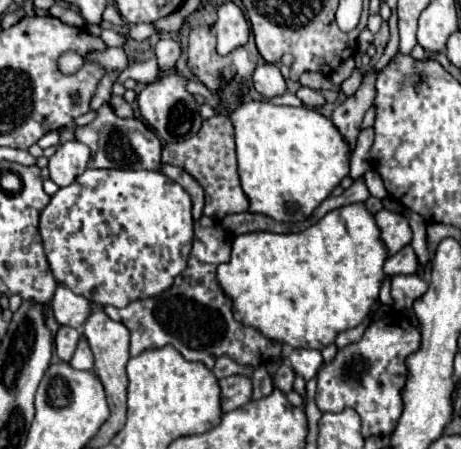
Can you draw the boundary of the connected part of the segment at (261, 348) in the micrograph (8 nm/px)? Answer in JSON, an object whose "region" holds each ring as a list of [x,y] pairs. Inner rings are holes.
{"region":[[[201,216],[201,220],[195,222],[195,238],[187,268],[175,278],[169,290],[161,292],[159,296],[127,304],[125,308],[105,306],[109,318],[129,328],[131,356],[139,356],[145,350],[173,346],[185,360],[203,362],[207,368],[213,368],[215,360],[221,356],[229,356],[241,366],[259,366],[263,362],[281,358],[281,344],[269,342],[255,328],[247,328],[233,318],[231,300],[225,296],[215,280],[215,268],[221,262],[227,262],[229,254],[231,238],[221,222]]]}

